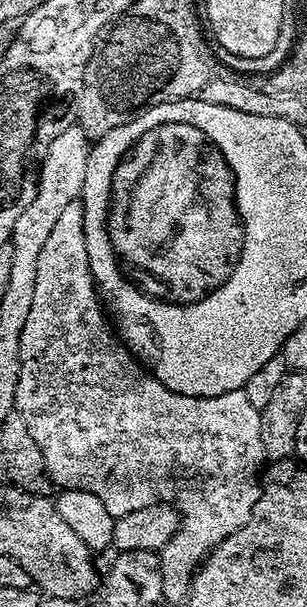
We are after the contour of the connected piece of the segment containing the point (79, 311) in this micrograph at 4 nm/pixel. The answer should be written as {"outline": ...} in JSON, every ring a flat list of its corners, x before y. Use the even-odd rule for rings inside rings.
{"outline":[[75,203,68,206,62,211,62,215,58,217,58,225,54,225,53,232,50,233,49,240,46,241,46,245,42,245,42,253,38,257,38,269,36,270,36,288,34,289,34,305,30,309,30,317,26,321,24,326,24,332,22,333,22,341,20,342,20,381,18,383,18,389,16,390,16,401,19,410,22,412,24,420,30,425,30,433,34,433,34,441,38,441,38,449,42,449,42,457,46,461,46,469,50,476,53,484,57,483,57,488,63,489,68,488,70,490,86,490,89,493,94,493,95,496,102,499,108,511,115,517,115,519,122,516,126,516,128,513,134,513,135,510,149,508,150,505,156,505,160,503,171,503,182,516,182,526,180,533,175,535,171,541,164,546,162,552,162,562,164,564,164,578,169,584,172,583,176,587,181,589,189,586,190,580,193,575,196,574,201,563,211,555,212,550,221,543,222,540,230,537,238,529,242,529,246,525,246,521,250,521,250,517,254,513,254,509,258,505,260,500,260,492,262,490,262,472,266,467,266,452,264,449,264,442,262,441,262,421,260,416,262,414,261,408,250,405,250,397,246,397,246,393,241,389,239,391,231,391,230,393,222,393,221,395,215,395,214,397,186,397,182,393,174,393,170,389,166,389,166,385,161,379,156,378,155,374,147,366,140,367,140,363,131,355,130,352,124,348,124,343,119,339,118,336,112,332,112,327,108,324,108,319,104,316,105,308,102,306,101,296,98,294,98,288,96,281,92,276,91,261,89,259,89,245,87,241,87,233,85,231,86,212,83,204]]}

